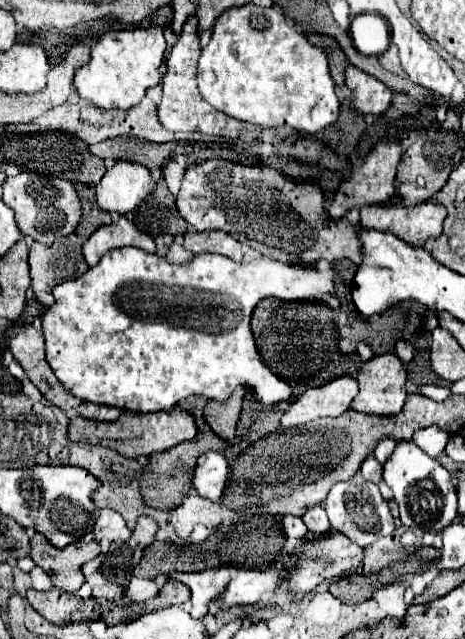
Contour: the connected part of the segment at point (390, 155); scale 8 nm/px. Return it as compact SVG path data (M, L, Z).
M379 142L373 152L365 158L363 166L353 168L351 176L347 180L341 182L339 190L335 192L335 198L327 210L329 218L339 220L345 216L347 210L351 208L361 208L367 204L387 204L393 194L395 194L395 172L397 172L397 164L401 160L401 144L399 142Z

